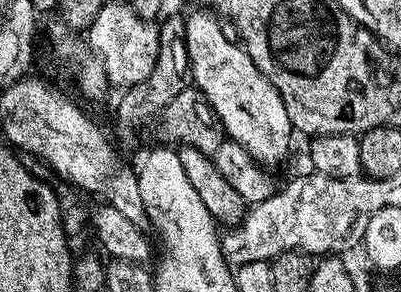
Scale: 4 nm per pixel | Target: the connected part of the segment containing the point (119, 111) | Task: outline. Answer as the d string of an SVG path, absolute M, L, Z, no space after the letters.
M171 16L167 21L159 24L159 49L157 50L157 62L153 66L153 71L145 82L137 82L137 86L126 89L119 100L119 105L115 108L115 134L120 149L131 148L135 144L135 131L143 128L147 123L162 116L163 111L181 94L181 90L189 87L191 80L191 63L189 54L185 46L185 30L183 29L184 17Z

